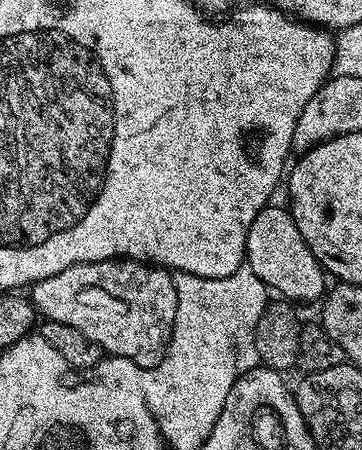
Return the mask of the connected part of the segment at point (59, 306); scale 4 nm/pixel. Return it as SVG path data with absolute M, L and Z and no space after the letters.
M104 259L101 263L80 263L63 269L63 273L55 273L55 277L47 277L32 284L32 291L31 302L38 316L50 323L62 323L71 325L71 329L79 329L79 333L95 341L95 345L99 345L106 356L129 359L138 367L156 367L169 350L177 312L177 286L173 275L164 267L116 259Z

